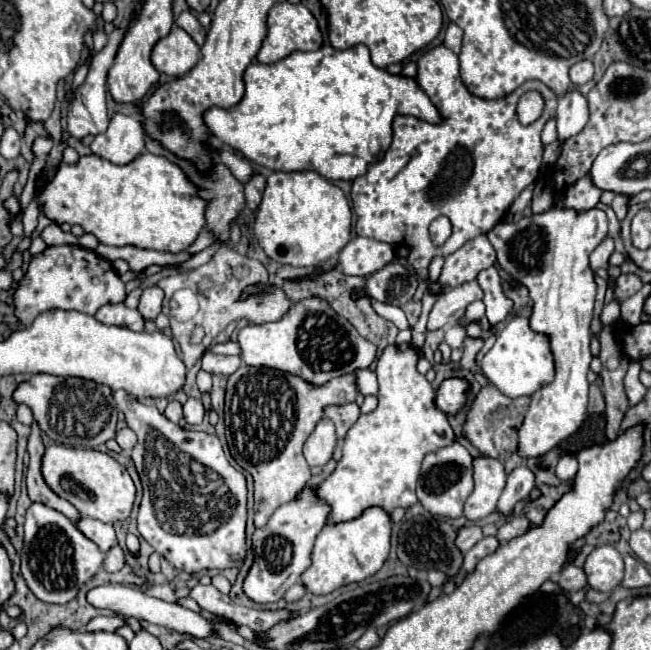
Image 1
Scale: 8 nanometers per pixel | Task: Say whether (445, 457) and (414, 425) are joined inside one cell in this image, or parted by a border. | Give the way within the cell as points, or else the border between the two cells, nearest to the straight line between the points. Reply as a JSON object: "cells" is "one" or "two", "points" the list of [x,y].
{"cells":"two","points":[[418,506],[419,500],[416,496],[416,488],[423,459],[426,457],[426,454],[435,452],[444,446],[449,446],[455,441]]}

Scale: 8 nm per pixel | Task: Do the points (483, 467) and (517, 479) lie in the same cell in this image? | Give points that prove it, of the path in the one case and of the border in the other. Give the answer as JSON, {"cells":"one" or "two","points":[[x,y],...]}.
{"cells":"two","points":[[495,512],[498,500],[500,499],[500,496],[502,495],[502,492],[504,491],[506,485],[507,475]]}

